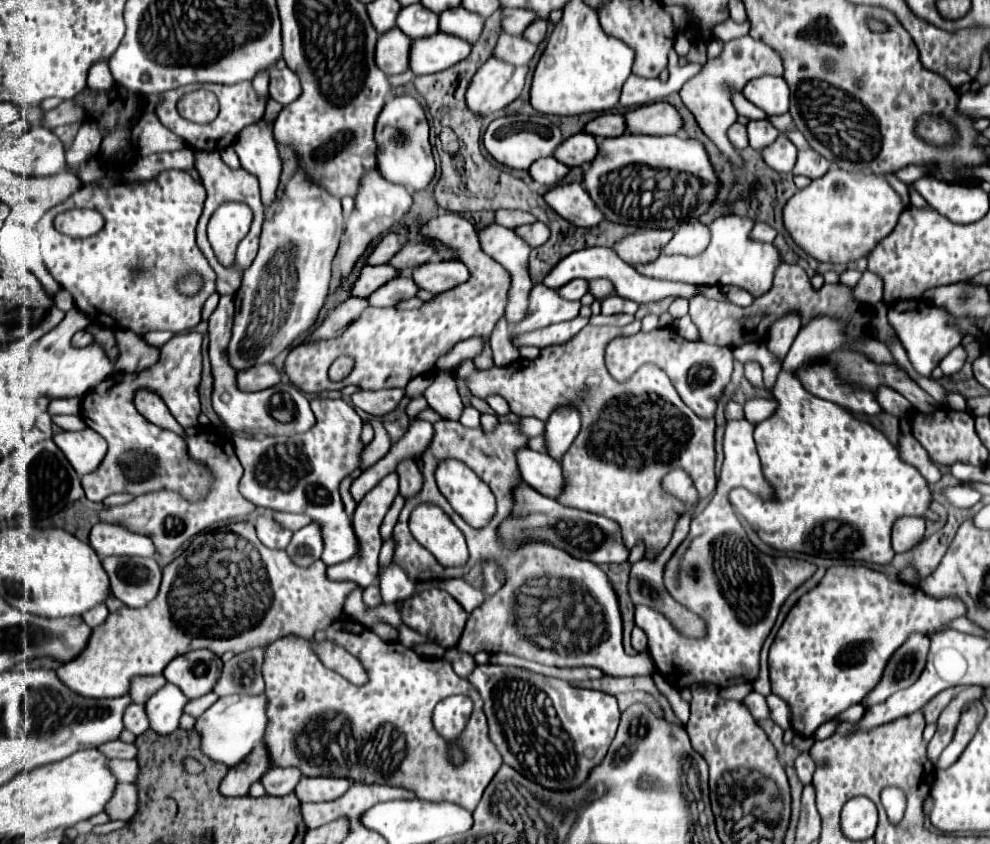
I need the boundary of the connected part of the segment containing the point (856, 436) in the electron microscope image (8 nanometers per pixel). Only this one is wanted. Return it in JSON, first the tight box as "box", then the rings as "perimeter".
{"box":[730,371,932,563],"perimeter":[[[782,371],[774,395],[778,407],[774,415],[754,429],[754,441],[764,477],[776,489],[776,501],[762,501],[750,491],[736,487],[730,491],[730,503],[754,527],[764,543],[780,551],[808,553],[826,559],[854,559],[866,563],[890,563],[894,549],[890,545],[892,525],[902,513],[930,513],[932,491],[920,471],[898,457],[896,447],[870,423],[856,419],[848,409],[808,393],[794,373]]]}

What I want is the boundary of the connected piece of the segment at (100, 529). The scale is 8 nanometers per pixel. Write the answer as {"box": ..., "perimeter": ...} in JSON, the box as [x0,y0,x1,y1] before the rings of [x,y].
{"box":[90,523,154,557],"perimeter":[[[96,523],[90,531],[90,545],[98,553],[98,557],[108,555],[138,555],[150,557],[154,555],[154,543],[150,537],[128,531],[122,525]]]}

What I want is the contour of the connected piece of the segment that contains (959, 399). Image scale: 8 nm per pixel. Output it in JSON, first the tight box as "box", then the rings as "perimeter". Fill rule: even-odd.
{"box":[944,393,967,411],"perimeter":[[[952,393],[945,398],[944,405],[949,409],[964,411],[967,408],[967,401],[960,394]]]}

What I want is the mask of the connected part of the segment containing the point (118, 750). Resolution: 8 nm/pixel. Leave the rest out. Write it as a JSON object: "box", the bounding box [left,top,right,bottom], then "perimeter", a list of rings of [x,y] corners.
{"box":[98,739,136,759],"perimeter":[[[120,739],[104,743],[98,747],[98,751],[106,757],[118,757],[118,759],[134,759],[136,757],[136,749],[132,743],[122,743]]]}

